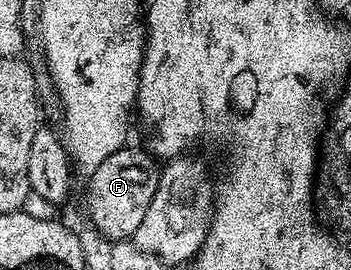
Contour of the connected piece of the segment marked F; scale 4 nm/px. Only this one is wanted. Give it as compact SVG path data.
M125 147L114 151L87 178L88 181L88 217L90 225L112 243L135 238L142 218L146 216L146 207L156 194L156 185L160 182L157 166L152 166L154 157L147 148L131 149Z

